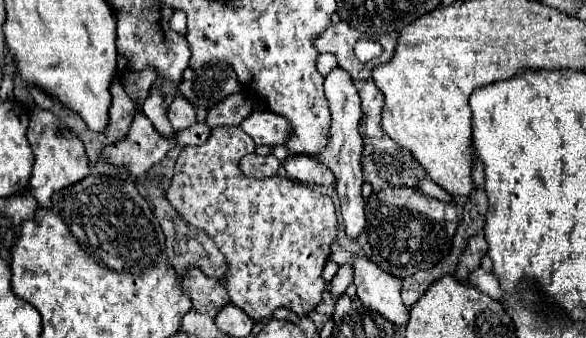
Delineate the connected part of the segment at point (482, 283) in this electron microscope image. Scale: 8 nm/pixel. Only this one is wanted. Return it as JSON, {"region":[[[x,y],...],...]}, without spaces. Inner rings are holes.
{"region":[[[479,267],[479,269],[475,269],[475,273],[471,273],[469,283],[475,285],[481,293],[487,293],[489,297],[493,297],[497,301],[503,301],[503,289],[499,287],[499,279],[495,277],[495,273]]]}

